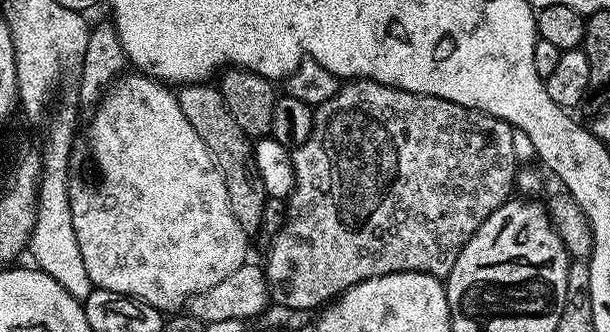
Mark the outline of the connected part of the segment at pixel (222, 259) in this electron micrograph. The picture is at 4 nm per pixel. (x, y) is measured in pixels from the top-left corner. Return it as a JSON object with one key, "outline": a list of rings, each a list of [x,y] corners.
{"outline":[[[143,73],[131,74],[117,78],[107,88],[106,94],[95,110],[91,112],[93,115],[92,124],[88,127],[88,147],[92,150],[92,159],[96,162],[97,169],[100,170],[100,183],[73,182],[71,184],[70,217],[74,221],[74,237],[78,237],[82,265],[86,265],[86,273],[90,277],[93,288],[119,295],[130,295],[134,299],[139,299],[141,303],[149,303],[151,307],[156,307],[162,313],[176,313],[189,302],[193,295],[208,291],[245,264],[249,258],[248,239],[250,235],[234,217],[224,174],[220,172],[220,164],[213,157],[207,143],[202,141],[202,137],[198,137],[194,125],[186,121],[186,113],[182,113],[182,105],[177,92],[161,80],[153,79]]]}

